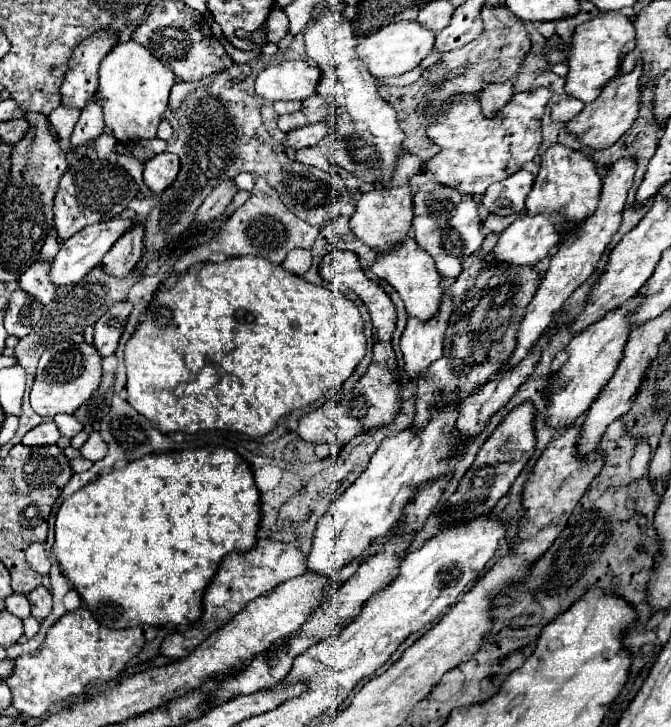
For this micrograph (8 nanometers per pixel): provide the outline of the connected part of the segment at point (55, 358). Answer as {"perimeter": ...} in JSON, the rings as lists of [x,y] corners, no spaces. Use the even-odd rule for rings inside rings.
{"perimeter":[[[57,343],[49,347],[37,365],[35,383],[31,387],[31,407],[41,417],[53,417],[57,413],[75,413],[101,383],[101,355],[95,345],[89,343]]]}

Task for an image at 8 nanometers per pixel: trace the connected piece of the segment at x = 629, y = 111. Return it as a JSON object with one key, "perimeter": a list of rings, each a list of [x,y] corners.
{"perimeter":[[[637,63],[637,67],[631,73],[627,73],[627,75],[619,73],[613,81],[609,81],[603,87],[601,95],[593,103],[585,105],[585,109],[573,121],[567,123],[567,131],[571,135],[575,135],[585,147],[591,147],[591,149],[597,149],[597,151],[615,145],[629,131],[629,127],[633,125],[633,121],[639,115],[641,69],[643,69],[641,63]]]}

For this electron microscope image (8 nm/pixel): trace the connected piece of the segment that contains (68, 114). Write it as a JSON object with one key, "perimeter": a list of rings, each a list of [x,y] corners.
{"perimeter":[[[59,105],[59,107],[55,107],[55,109],[51,111],[51,115],[49,115],[49,119],[53,121],[53,127],[55,127],[55,129],[59,131],[59,135],[61,135],[61,151],[63,151],[65,155],[73,153],[71,143],[69,143],[69,137],[71,137],[71,133],[73,133],[73,127],[75,127],[79,115],[81,115],[81,111],[79,111],[79,109],[73,109],[73,107],[69,107],[69,105]]]}

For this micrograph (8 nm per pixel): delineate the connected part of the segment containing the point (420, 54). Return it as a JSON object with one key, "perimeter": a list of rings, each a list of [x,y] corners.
{"perimeter":[[[397,21],[381,27],[377,33],[369,37],[363,37],[357,45],[357,53],[361,53],[361,61],[369,67],[369,73],[375,79],[395,77],[415,69],[421,63],[421,59],[425,59],[431,53],[433,43],[435,43],[435,33],[419,25],[419,21]]]}

